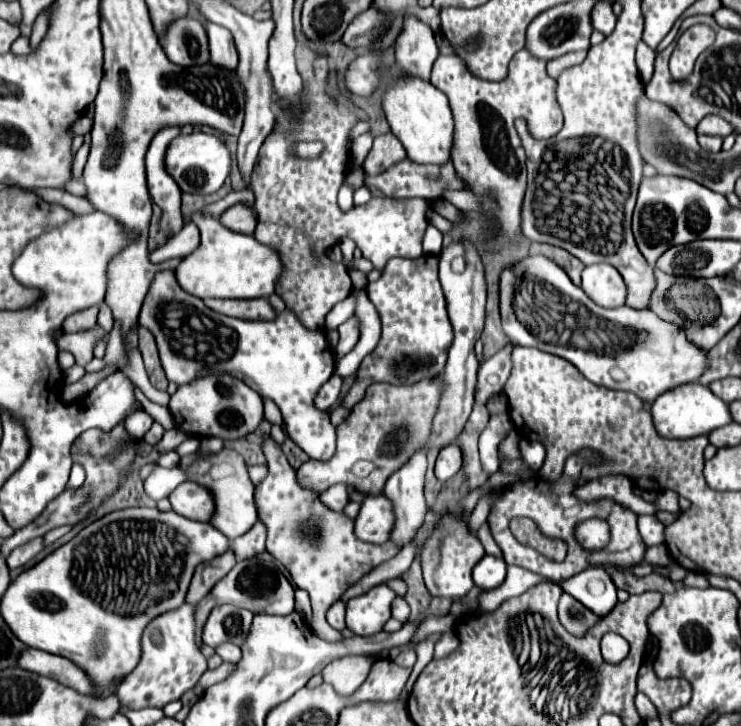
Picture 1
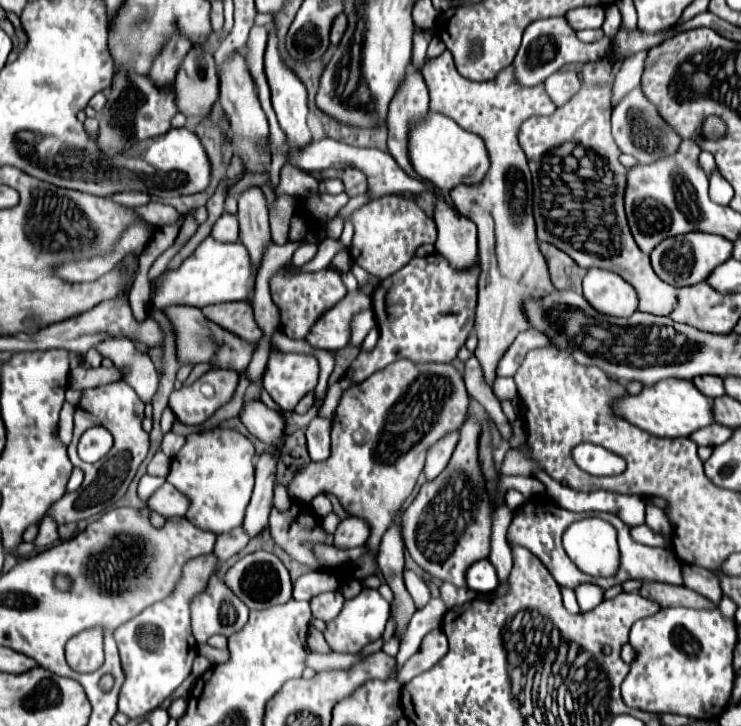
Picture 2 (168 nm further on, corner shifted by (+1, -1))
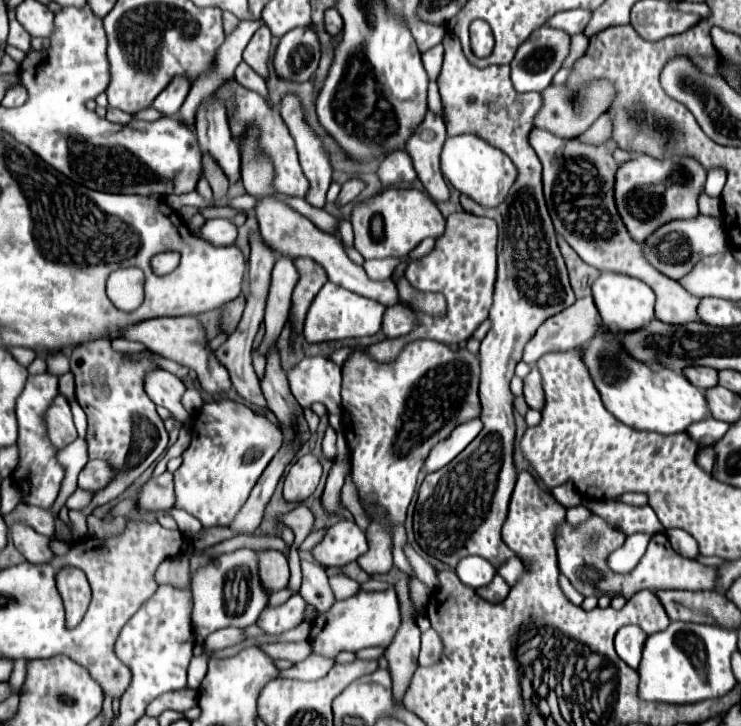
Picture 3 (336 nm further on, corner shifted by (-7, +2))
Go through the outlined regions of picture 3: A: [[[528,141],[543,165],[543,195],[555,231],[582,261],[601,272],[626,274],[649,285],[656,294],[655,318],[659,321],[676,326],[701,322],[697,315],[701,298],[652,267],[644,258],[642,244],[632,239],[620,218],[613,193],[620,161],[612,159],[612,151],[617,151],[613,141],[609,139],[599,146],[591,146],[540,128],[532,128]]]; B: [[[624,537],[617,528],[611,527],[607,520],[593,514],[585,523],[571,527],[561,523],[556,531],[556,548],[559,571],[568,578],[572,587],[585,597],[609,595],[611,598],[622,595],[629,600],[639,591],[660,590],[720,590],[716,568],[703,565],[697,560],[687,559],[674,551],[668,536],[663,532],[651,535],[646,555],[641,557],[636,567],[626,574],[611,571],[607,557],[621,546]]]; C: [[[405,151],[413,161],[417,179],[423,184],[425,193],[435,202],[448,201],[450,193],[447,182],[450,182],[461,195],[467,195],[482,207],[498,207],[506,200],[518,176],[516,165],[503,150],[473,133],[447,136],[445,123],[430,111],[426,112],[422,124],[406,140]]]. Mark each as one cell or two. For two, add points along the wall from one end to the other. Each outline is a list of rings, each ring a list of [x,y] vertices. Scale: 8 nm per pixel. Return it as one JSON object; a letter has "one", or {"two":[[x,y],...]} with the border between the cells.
{"A":"one","B":"one","C":{"two":[[447,136],[440,148],[439,155],[440,172],[447,181]]}}

